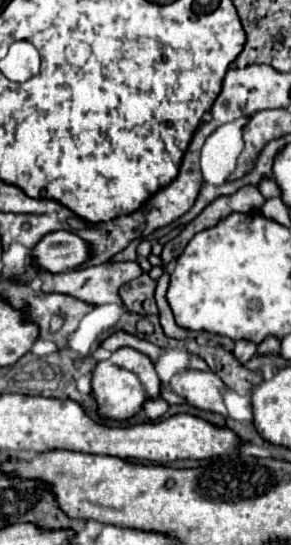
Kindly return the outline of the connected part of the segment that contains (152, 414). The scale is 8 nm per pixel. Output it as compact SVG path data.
M151 398L151 400L145 400L143 402L143 408L145 408L145 412L149 414L149 418L159 418L165 410L161 410L161 408L169 408L169 404L165 402L165 400L159 400L159 398Z

